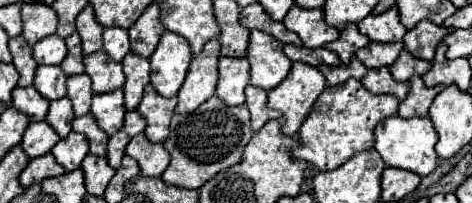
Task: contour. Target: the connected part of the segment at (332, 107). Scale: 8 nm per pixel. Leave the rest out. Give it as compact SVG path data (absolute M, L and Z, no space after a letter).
M348 79L342 85L326 87L318 97L312 113L300 127L300 147L292 151L292 157L304 159L320 171L332 171L346 163L352 155L374 147L374 129L380 121L396 115L400 101L392 95L374 95L356 79Z

